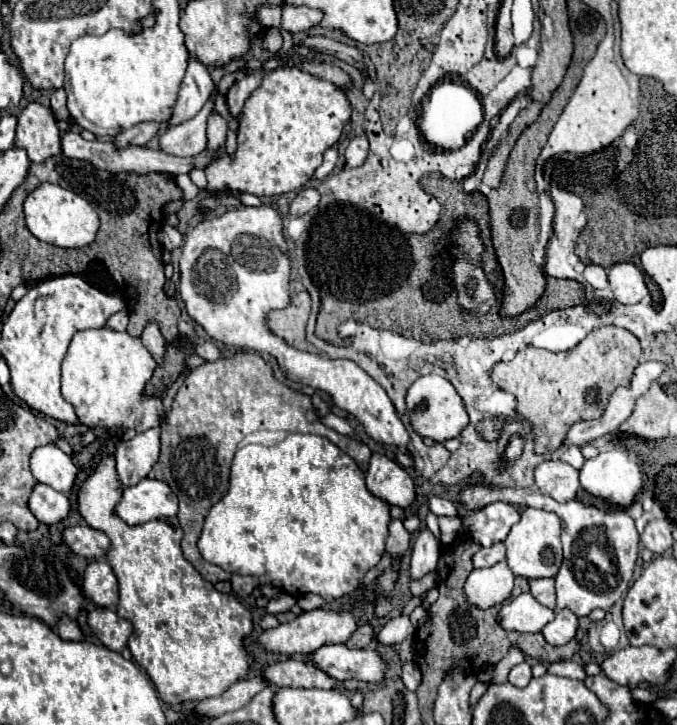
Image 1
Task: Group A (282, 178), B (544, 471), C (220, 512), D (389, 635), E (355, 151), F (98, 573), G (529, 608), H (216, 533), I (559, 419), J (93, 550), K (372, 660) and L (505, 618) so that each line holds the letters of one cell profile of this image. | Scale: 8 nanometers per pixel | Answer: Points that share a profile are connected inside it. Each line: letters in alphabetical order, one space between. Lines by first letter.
A
B
C H
D
E
F
G L
I
J
K

